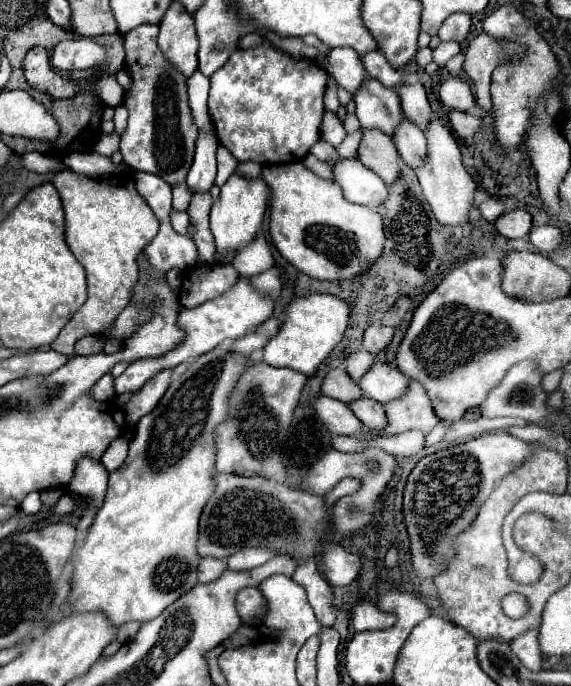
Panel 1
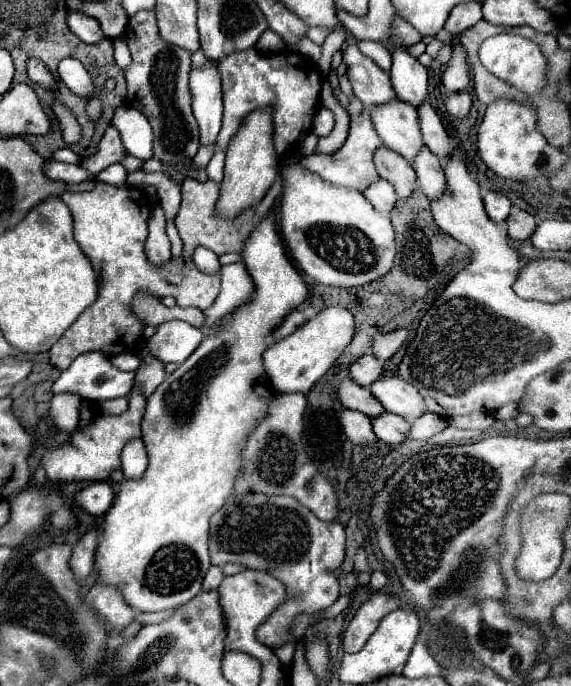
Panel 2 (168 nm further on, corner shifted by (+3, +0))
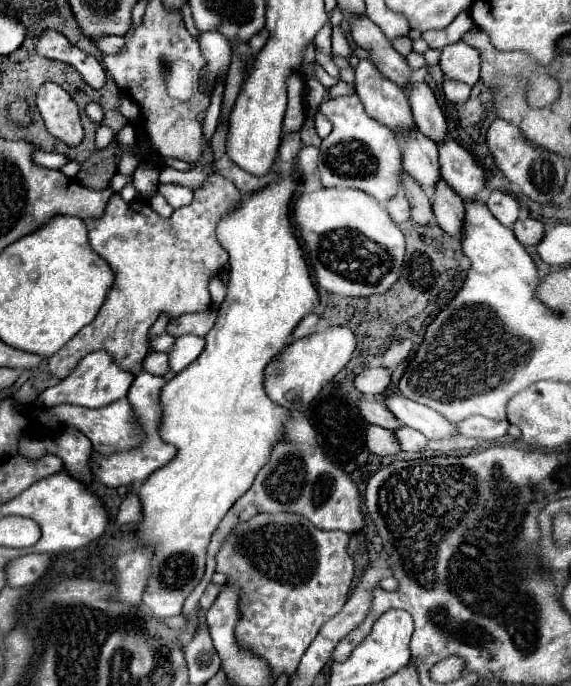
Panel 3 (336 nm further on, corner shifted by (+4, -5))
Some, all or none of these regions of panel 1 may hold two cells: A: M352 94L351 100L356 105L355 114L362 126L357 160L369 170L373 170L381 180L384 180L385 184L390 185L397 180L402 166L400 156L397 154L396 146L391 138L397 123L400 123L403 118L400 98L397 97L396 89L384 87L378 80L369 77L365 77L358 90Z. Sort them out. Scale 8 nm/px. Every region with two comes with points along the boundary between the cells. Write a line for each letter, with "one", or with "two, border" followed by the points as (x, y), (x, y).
A: two, border (361, 128), (376, 128), (391, 136)

